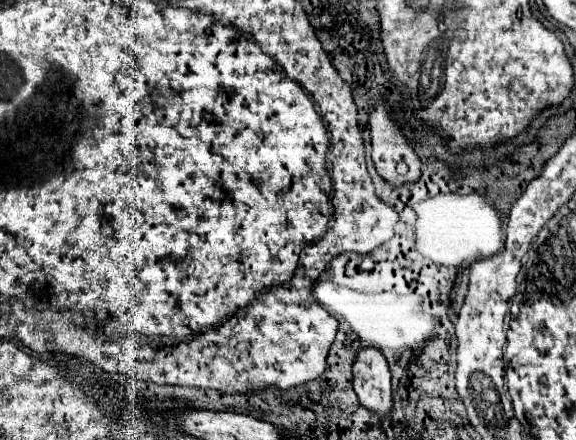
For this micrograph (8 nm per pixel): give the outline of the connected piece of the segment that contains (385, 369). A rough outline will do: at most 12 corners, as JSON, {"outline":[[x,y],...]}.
{"outline":[[361,349],[353,389],[367,411],[393,411],[391,373],[377,349]]}

